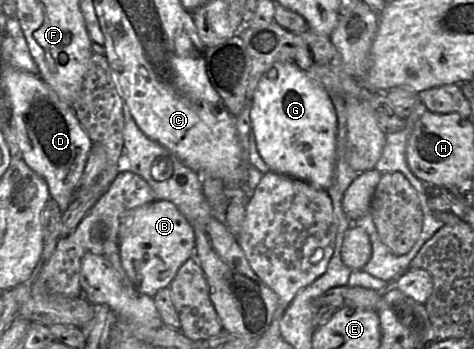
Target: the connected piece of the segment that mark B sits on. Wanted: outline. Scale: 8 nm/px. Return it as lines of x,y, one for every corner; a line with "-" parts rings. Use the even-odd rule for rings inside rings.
155,200
124,217
119,231
119,254
135,290
153,298
159,290
169,287
178,269
195,256
193,226
176,205

